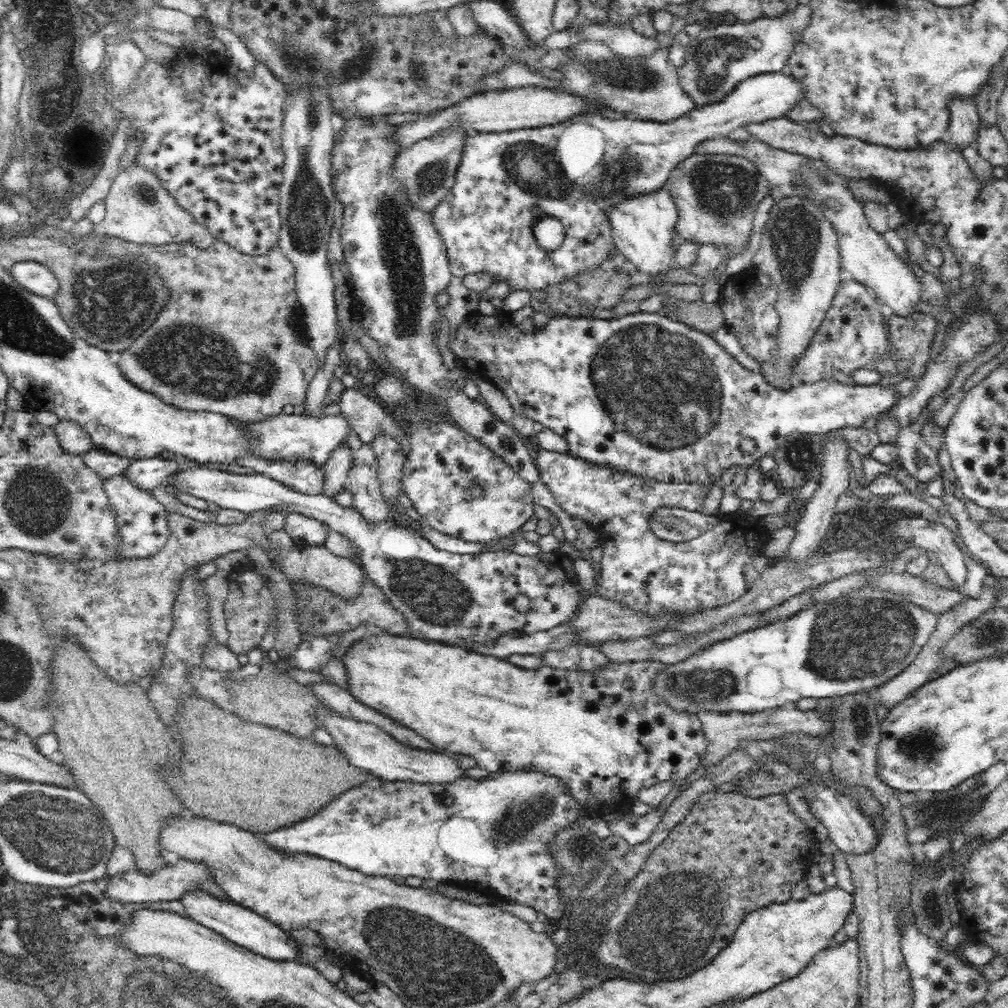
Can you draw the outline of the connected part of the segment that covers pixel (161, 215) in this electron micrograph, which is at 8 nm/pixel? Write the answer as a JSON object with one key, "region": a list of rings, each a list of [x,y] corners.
{"region":[[[137,167],[128,168],[115,178],[106,198],[106,205],[106,217],[99,225],[102,226],[100,230],[109,237],[120,238],[138,246],[190,241],[201,249],[210,248],[217,240],[206,228],[192,222],[188,213],[176,207],[176,201],[160,186],[156,177]]]}

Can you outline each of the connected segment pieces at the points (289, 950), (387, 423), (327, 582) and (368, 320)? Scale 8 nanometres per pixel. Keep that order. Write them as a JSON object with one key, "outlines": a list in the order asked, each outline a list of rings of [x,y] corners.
{"outlines":[[[[198,888],[184,889],[177,901],[192,920],[215,933],[224,935],[232,944],[245,948],[256,956],[277,963],[305,963],[302,961],[304,951],[294,937],[252,909],[214,899]]],[[[355,385],[351,388],[344,388],[342,392],[340,392],[340,401],[339,406],[341,408],[340,415],[346,419],[349,427],[354,429],[362,441],[370,441],[374,434],[374,429],[381,426],[381,428],[388,429],[394,437],[398,435],[402,435],[402,430],[394,424],[393,416],[390,412],[386,412],[386,408],[380,406],[380,404],[376,403],[370,396],[366,396],[364,391],[362,392],[361,385]]],[[[310,545],[309,548],[295,546],[287,556],[281,558],[281,562],[283,572],[290,575],[289,580],[295,579],[296,576],[304,576],[304,579],[310,579],[317,585],[324,585],[340,595],[351,595],[364,574],[363,567],[356,565],[348,556],[336,555],[332,550],[322,545]]],[[[348,109],[347,111],[338,112],[338,114],[340,115],[340,118],[342,118],[342,126],[340,126],[340,134],[338,134],[338,138],[336,138],[336,144],[333,149],[331,170],[333,171],[334,177],[334,194],[336,195],[338,202],[340,202],[340,206],[342,206],[342,216],[340,216],[340,224],[338,224],[338,228],[336,228],[336,234],[338,234],[338,242],[340,242],[340,246],[343,250],[345,268],[348,269],[350,296],[354,298],[354,302],[360,306],[360,308],[356,308],[356,310],[352,312],[352,320],[356,322],[362,330],[376,342],[376,344],[378,344],[378,350],[380,350],[380,354],[384,356],[386,362],[385,366],[387,367],[387,371],[395,369],[398,372],[397,376],[403,381],[407,380],[410,384],[416,386],[420,390],[424,390],[424,392],[439,398],[441,403],[446,404],[448,414],[452,418],[453,423],[466,429],[468,433],[476,437],[476,440],[479,440],[484,446],[491,448],[492,452],[496,453],[496,456],[508,461],[512,467],[518,469],[524,479],[529,483],[533,483],[535,480],[539,479],[539,470],[537,470],[537,466],[530,459],[530,455],[525,447],[525,438],[512,427],[511,423],[503,422],[498,414],[492,412],[486,402],[480,399],[470,399],[466,395],[466,392],[464,392],[464,388],[458,388],[458,384],[456,384],[456,376],[453,374],[454,370],[448,368],[448,364],[446,364],[446,360],[444,360],[444,354],[442,354],[442,350],[440,350],[440,338],[442,338],[442,334],[444,334],[444,326],[446,326],[446,322],[448,323],[446,308],[440,304],[440,296],[442,296],[442,294],[446,295],[448,292],[448,286],[450,286],[450,280],[452,280],[453,276],[452,263],[450,255],[448,255],[448,245],[446,244],[446,241],[444,241],[440,229],[436,227],[433,212],[426,208],[419,208],[416,206],[408,195],[407,185],[397,176],[398,160],[407,150],[400,136],[401,124],[396,124],[394,120],[390,120],[390,117],[388,117],[388,114],[386,113],[364,115],[363,113]]]]}

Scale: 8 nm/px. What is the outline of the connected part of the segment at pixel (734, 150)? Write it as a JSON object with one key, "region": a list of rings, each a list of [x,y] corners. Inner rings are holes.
{"region":[[[752,134],[746,138],[708,138],[700,141],[695,153],[740,157],[756,167],[770,186],[792,183],[798,166],[804,162],[804,156],[771,148]]]}

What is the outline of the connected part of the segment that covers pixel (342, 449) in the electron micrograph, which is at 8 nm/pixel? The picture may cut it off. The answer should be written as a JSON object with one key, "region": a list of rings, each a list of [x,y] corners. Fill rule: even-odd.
{"region":[[[345,440],[329,452],[328,458],[322,466],[326,479],[324,494],[332,497],[348,485],[346,471],[351,465],[351,454],[352,449]]]}

